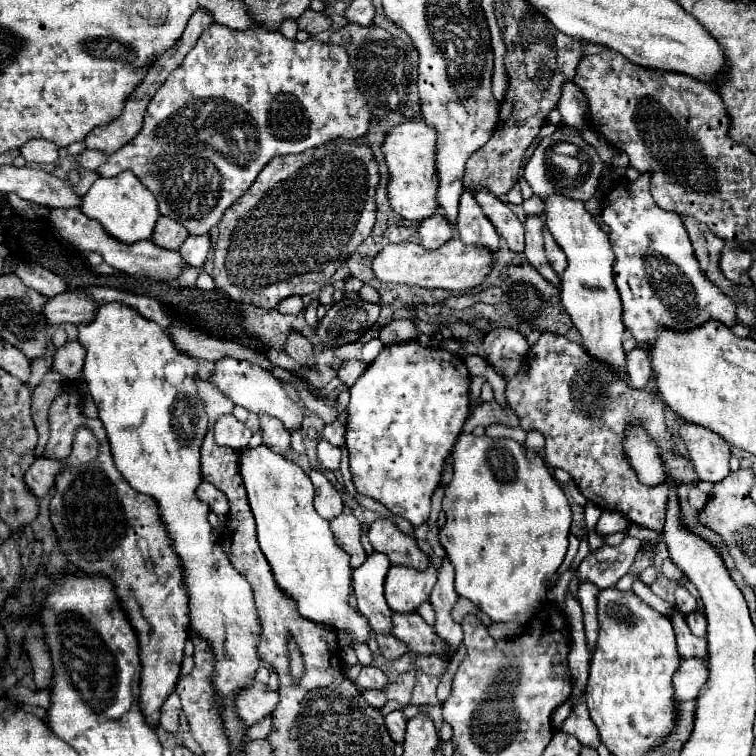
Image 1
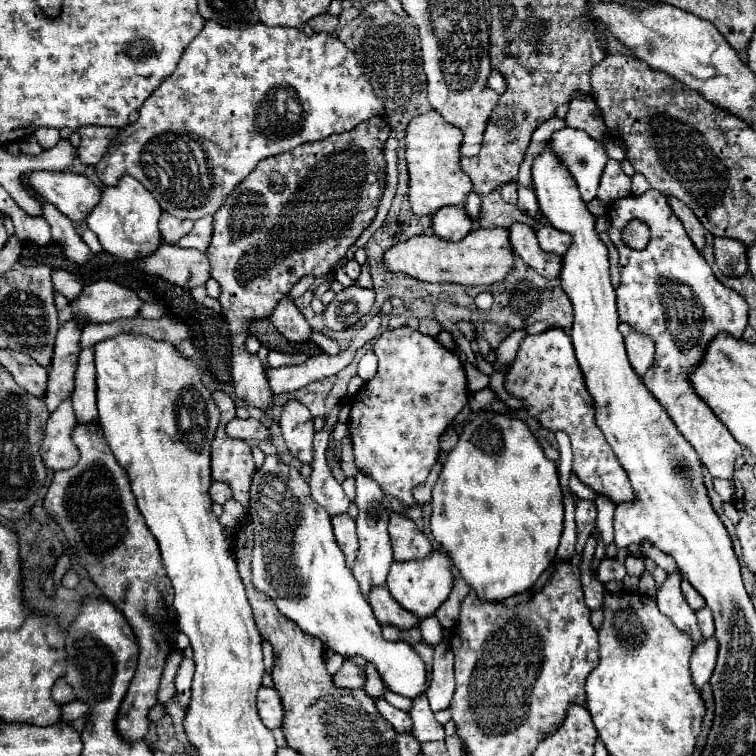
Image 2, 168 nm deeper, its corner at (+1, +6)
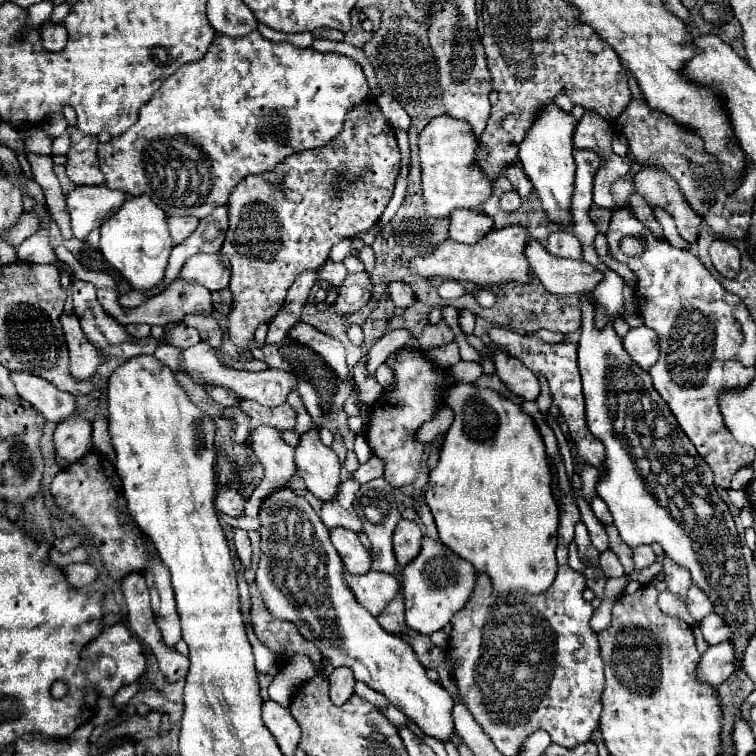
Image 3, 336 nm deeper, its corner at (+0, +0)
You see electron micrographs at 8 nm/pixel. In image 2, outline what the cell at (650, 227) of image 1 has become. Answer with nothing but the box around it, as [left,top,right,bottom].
[608,190,748,478]

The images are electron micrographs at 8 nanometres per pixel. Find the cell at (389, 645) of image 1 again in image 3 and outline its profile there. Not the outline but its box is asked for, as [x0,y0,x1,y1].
[377,590,407,636]

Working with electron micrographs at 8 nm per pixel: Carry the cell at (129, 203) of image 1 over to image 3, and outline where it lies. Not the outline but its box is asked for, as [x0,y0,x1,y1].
[101,196,173,294]

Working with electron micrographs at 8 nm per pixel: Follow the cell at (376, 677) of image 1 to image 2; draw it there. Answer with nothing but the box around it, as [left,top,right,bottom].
[334,660,366,690]

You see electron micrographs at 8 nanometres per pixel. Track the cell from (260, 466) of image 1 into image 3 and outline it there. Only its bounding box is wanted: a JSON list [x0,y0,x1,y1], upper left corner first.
[257,488,455,742]

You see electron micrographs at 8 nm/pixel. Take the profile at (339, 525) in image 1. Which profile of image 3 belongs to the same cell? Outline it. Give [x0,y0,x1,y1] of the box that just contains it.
[331,528,371,574]

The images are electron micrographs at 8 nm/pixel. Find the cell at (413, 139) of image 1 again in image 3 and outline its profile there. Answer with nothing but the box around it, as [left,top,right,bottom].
[419,114,493,216]

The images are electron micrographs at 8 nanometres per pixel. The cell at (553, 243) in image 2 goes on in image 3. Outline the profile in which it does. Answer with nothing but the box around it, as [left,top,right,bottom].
[547,230,583,260]

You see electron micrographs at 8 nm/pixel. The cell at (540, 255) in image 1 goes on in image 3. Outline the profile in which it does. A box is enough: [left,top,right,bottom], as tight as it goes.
[505,164,533,200]

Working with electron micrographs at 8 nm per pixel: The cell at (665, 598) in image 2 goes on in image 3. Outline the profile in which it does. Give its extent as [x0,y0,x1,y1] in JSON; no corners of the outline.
[663,556,693,598]

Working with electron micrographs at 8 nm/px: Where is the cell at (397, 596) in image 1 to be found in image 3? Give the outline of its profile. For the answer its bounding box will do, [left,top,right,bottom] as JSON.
[401,536,477,634]

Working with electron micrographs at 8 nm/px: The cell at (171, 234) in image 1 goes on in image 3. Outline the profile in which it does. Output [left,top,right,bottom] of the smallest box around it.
[169,218,199,244]

